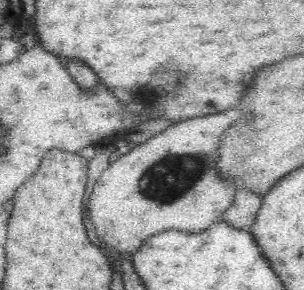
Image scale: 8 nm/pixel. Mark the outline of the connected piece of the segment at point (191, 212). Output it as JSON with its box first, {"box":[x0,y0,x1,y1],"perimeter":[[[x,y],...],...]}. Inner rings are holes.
{"box":[88,108,251,254],"perimeter":[[[231,108],[221,114],[209,114],[201,118],[189,118],[167,130],[152,136],[143,144],[136,146],[128,154],[120,156],[113,162],[99,182],[93,188],[88,210],[91,220],[95,222],[97,236],[101,236],[109,246],[113,246],[119,253],[135,254],[147,238],[167,230],[181,230],[181,232],[201,232],[207,230],[215,220],[221,218],[235,196],[235,182],[225,182],[219,176],[219,144],[225,132],[239,120],[251,120],[251,114],[245,114],[241,108]]]}

